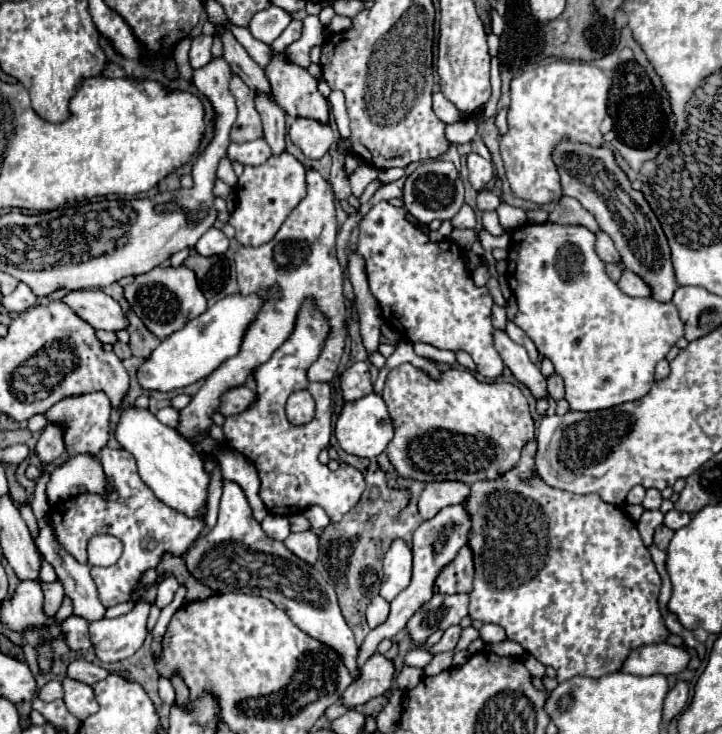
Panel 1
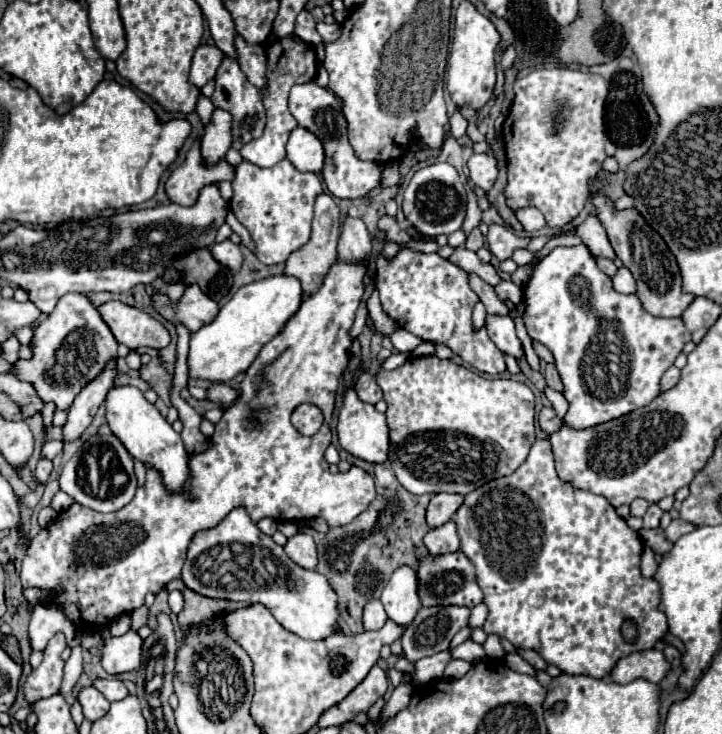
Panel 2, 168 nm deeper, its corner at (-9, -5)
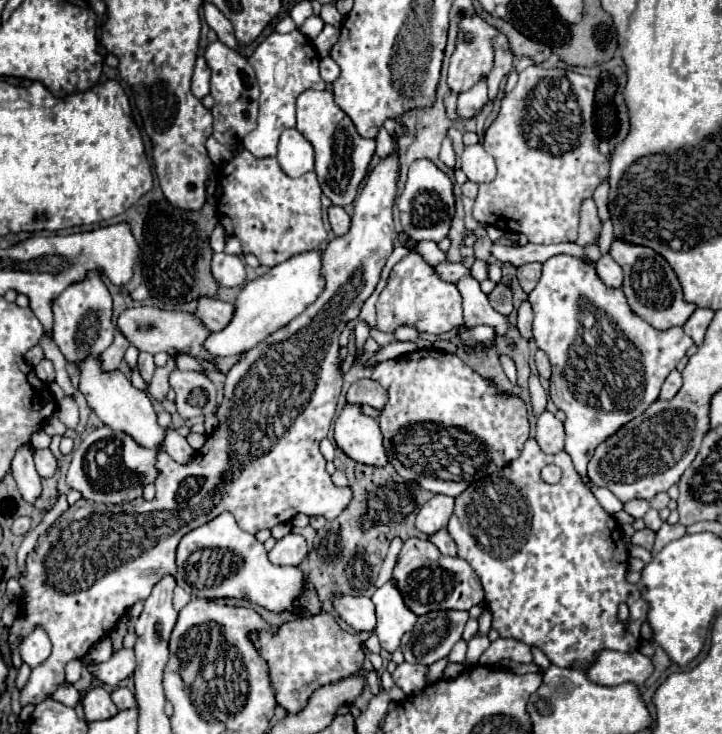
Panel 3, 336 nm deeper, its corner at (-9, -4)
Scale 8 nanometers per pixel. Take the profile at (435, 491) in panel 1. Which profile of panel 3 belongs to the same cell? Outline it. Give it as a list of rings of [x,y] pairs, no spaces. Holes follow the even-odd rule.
[[[435,495],[433,499],[429,499],[417,513],[417,521],[415,521],[417,529],[427,535],[433,535],[439,529],[447,527],[449,517],[453,513],[453,505],[455,505],[455,499],[447,495]]]

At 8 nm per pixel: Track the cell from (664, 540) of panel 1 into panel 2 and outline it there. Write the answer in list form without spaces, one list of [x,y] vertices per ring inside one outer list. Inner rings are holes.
[[[657,528],[657,530],[639,530],[637,534],[643,540],[643,544],[649,546],[657,554],[667,554],[673,548],[673,544],[667,542],[667,538],[665,538],[663,528]]]

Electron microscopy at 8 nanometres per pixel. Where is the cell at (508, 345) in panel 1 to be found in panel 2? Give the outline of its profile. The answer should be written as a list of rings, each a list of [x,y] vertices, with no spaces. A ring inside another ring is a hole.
[[[487,314],[485,318],[485,328],[489,338],[495,342],[495,346],[505,352],[511,354],[513,358],[521,358],[523,356],[523,346],[517,338],[515,332],[515,324],[511,320],[511,316],[499,316],[499,314]]]

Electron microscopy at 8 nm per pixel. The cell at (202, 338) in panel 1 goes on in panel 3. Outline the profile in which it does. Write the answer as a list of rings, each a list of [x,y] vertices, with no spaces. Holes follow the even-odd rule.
[[[307,251],[301,255],[291,257],[285,263],[271,267],[263,277],[249,281],[239,297],[235,299],[235,313],[229,325],[217,333],[211,333],[205,339],[205,349],[213,357],[235,357],[243,355],[255,345],[259,345],[269,333],[285,327],[297,315],[301,315],[323,291],[323,277],[321,277],[321,255],[319,251]]]

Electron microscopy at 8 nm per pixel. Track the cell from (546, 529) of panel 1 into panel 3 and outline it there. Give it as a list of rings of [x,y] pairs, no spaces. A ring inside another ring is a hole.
[[[529,439],[521,451],[521,457],[511,461],[507,467],[503,467],[501,471],[497,473],[491,473],[489,477],[485,477],[485,481],[477,487],[469,487],[465,489],[457,499],[455,499],[455,511],[449,519],[449,525],[447,525],[447,531],[451,533],[451,537],[455,539],[457,543],[457,555],[463,557],[473,569],[475,573],[479,575],[481,583],[483,583],[483,589],[485,589],[485,605],[487,609],[491,611],[491,617],[493,617],[493,629],[503,637],[503,639],[517,639],[521,643],[527,643],[531,647],[537,647],[541,649],[547,659],[557,665],[557,667],[571,667],[571,669],[579,669],[579,671],[585,671],[589,669],[589,663],[595,663],[597,655],[605,649],[615,649],[615,651],[637,651],[639,647],[639,635],[641,635],[641,625],[647,621],[647,613],[649,613],[649,603],[641,597],[641,591],[637,589],[637,585],[629,583],[627,581],[627,567],[629,567],[629,551],[625,547],[625,541],[623,541],[623,533],[621,533],[621,527],[617,525],[617,521],[605,513],[605,509],[601,509],[597,497],[593,497],[591,489],[581,481],[581,475],[573,469],[573,461],[569,461],[569,455],[565,451],[561,453],[555,453],[555,455],[549,455],[545,453],[535,439]],[[549,463],[555,463],[563,469],[563,477],[559,483],[555,485],[549,485],[541,479],[541,469]],[[619,603],[627,603],[629,605],[629,625],[623,627],[617,619],[617,607]]]

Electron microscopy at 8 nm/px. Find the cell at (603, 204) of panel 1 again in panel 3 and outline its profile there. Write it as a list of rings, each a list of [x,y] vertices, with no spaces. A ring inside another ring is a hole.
[[[613,239],[609,255],[623,267],[625,273],[623,293],[629,301],[629,307],[641,319],[645,319],[655,329],[669,329],[675,325],[683,325],[691,317],[697,305],[687,303],[683,299],[681,283],[675,271],[671,269],[671,265],[665,261],[665,257],[661,257],[657,251],[649,249],[647,245],[633,245],[631,241],[621,241],[621,239]]]

